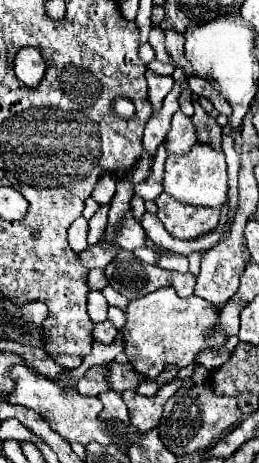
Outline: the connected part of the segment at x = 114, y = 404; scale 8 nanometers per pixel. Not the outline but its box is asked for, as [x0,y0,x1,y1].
[97,391,131,427]

